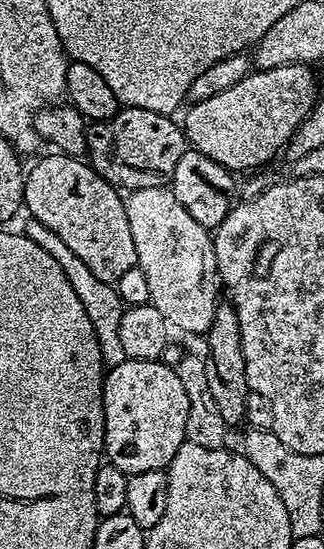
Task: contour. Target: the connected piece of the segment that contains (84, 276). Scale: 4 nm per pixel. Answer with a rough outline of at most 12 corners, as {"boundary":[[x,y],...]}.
{"boundary":[[43,222],[23,235],[67,274],[99,342],[102,365],[119,366],[123,305],[116,287],[91,269]]}

